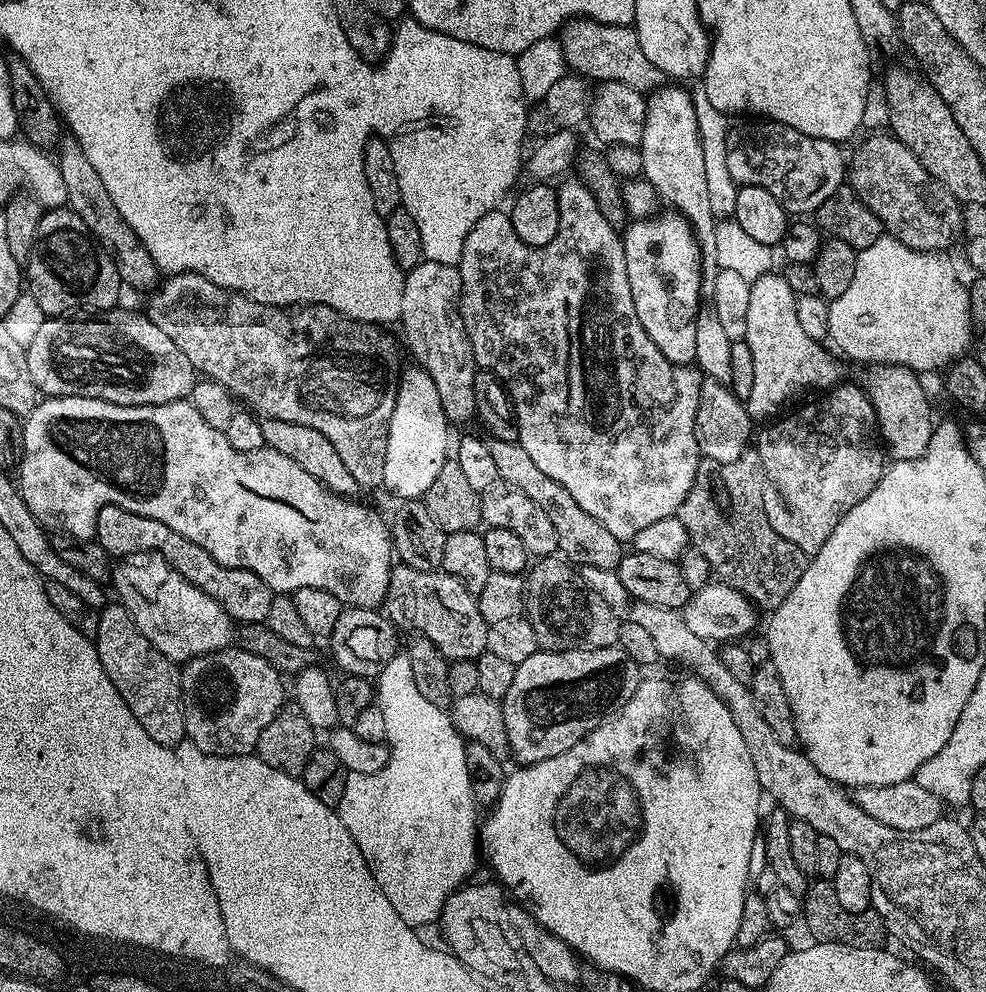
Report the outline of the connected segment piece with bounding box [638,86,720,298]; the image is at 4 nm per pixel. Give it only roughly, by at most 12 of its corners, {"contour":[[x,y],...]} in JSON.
{"contour":[[684,86],[647,97],[643,179],[685,216],[714,294],[715,228],[698,114]]}

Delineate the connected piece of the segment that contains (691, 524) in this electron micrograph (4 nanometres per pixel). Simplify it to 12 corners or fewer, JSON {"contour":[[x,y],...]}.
{"contour":[[755,450],[701,459],[678,515],[713,577],[774,610],[809,553],[766,518]]}

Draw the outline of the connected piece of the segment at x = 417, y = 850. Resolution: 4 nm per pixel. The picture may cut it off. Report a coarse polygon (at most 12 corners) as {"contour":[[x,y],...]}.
{"contour":[[407,651],[374,680],[388,761],[338,811],[412,928],[473,879],[466,741]]}

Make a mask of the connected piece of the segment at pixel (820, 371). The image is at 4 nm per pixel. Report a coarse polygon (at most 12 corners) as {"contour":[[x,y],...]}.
{"contour":[[783,275],[751,283],[746,407],[775,417],[799,392],[831,390],[839,362],[798,322]]}

